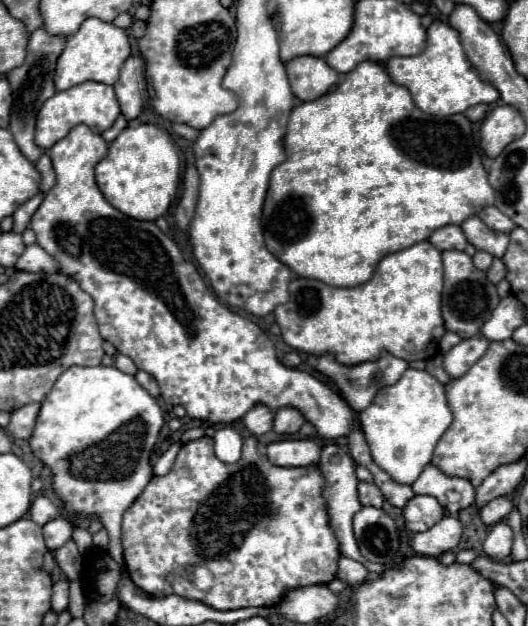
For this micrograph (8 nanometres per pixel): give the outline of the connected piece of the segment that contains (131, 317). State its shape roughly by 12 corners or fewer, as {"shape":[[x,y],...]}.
{"shape":[[74,126],[36,242],[100,336],[190,418],[358,414],[218,302],[154,222],[106,202],[106,140]]}

